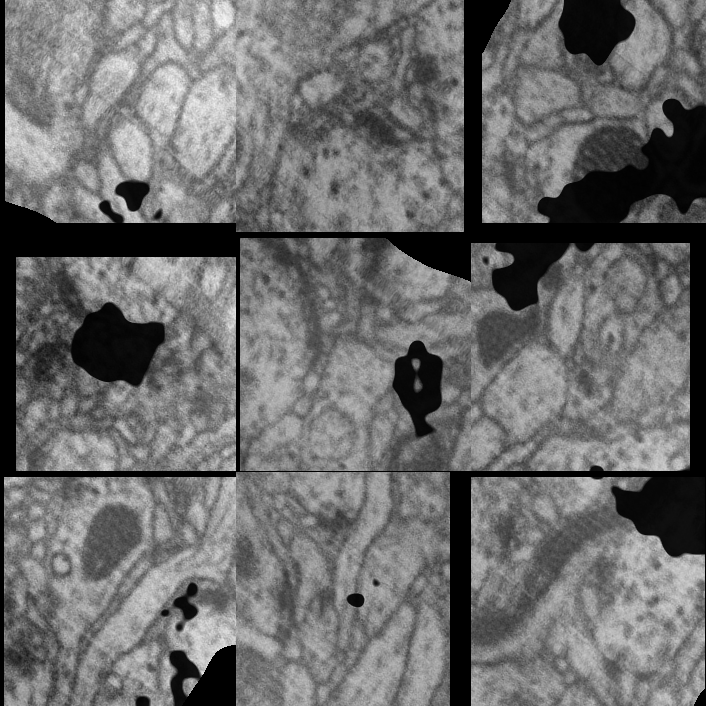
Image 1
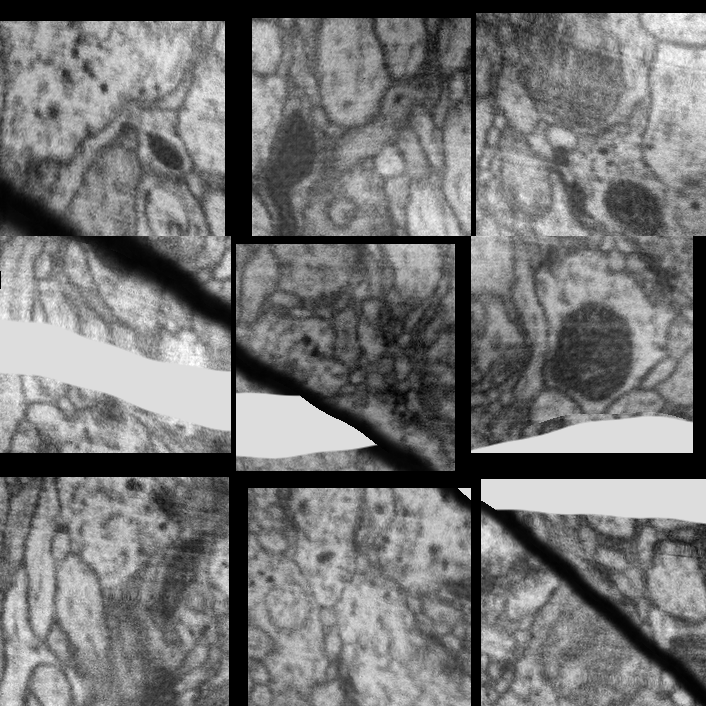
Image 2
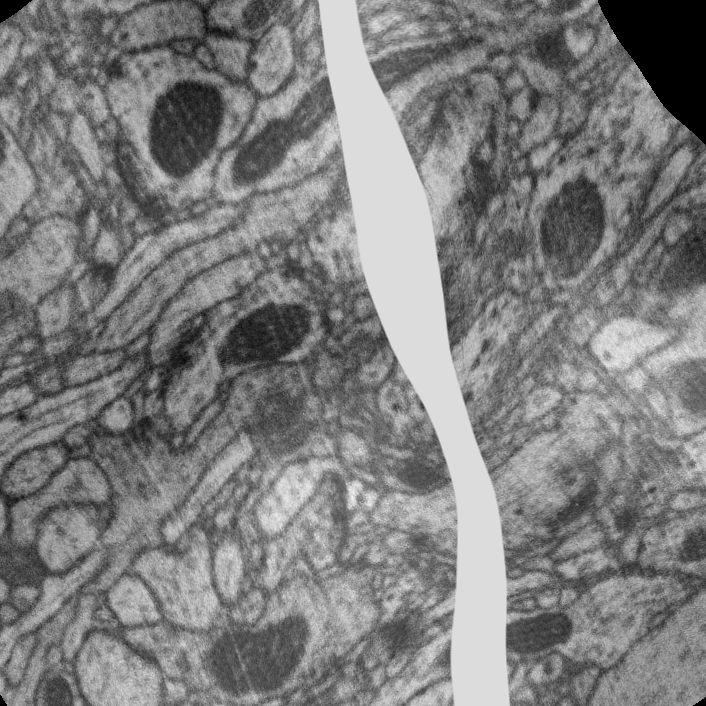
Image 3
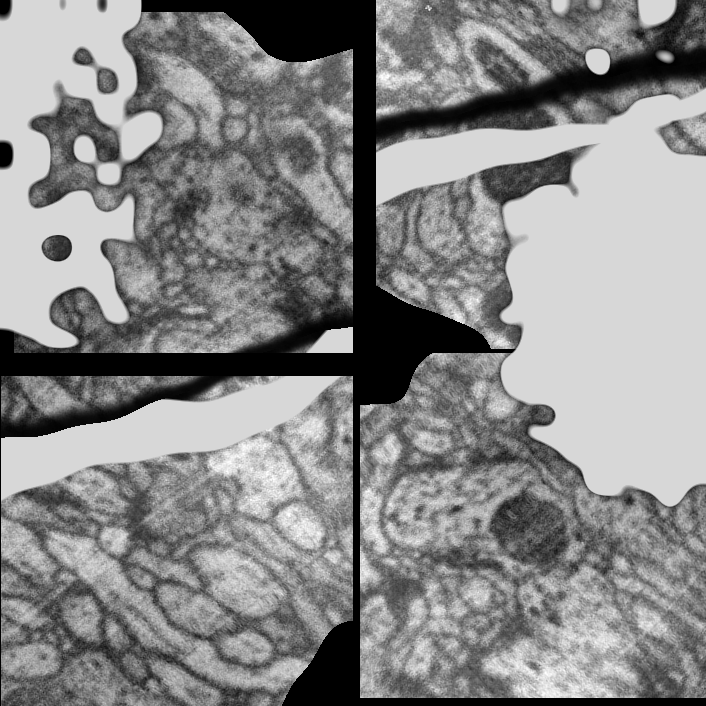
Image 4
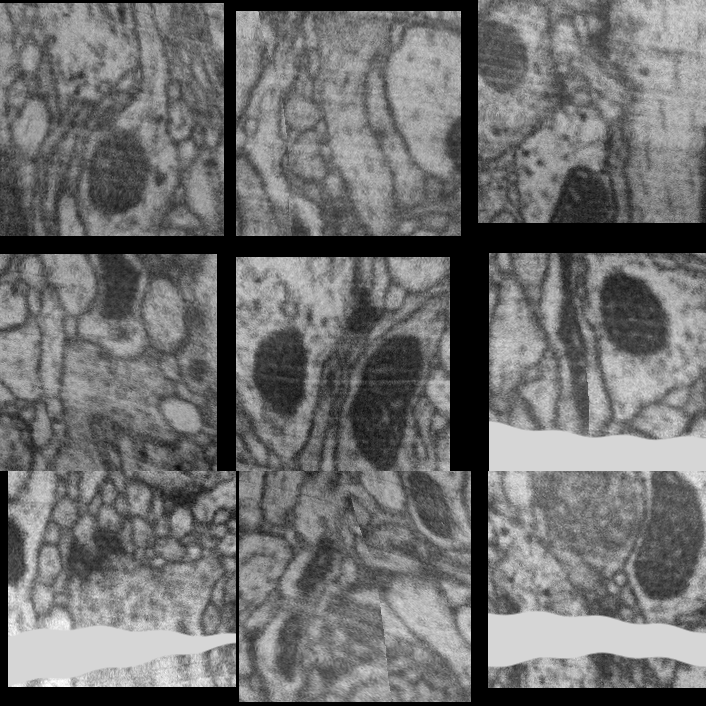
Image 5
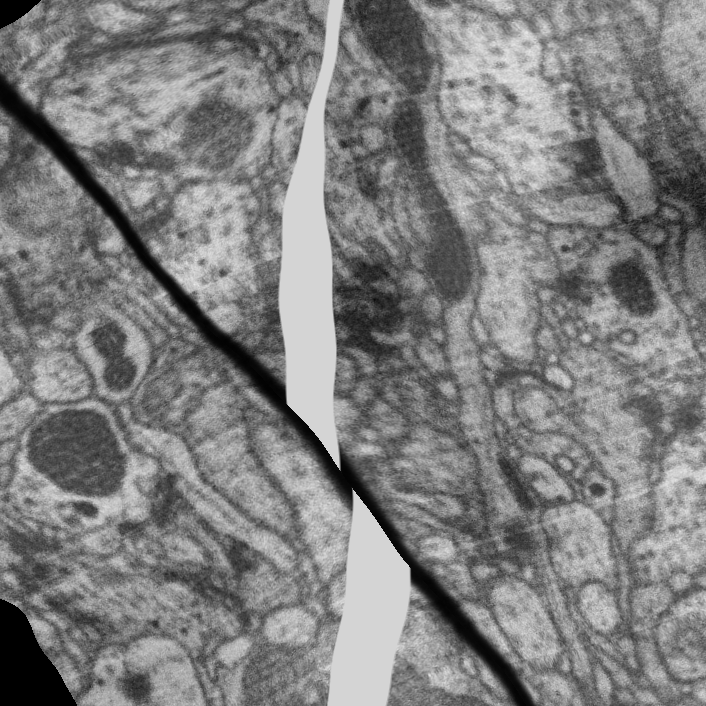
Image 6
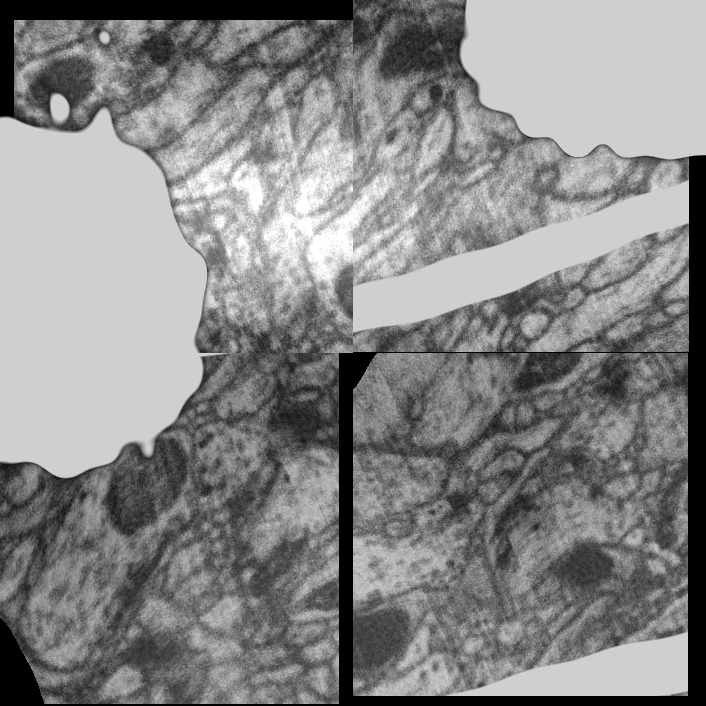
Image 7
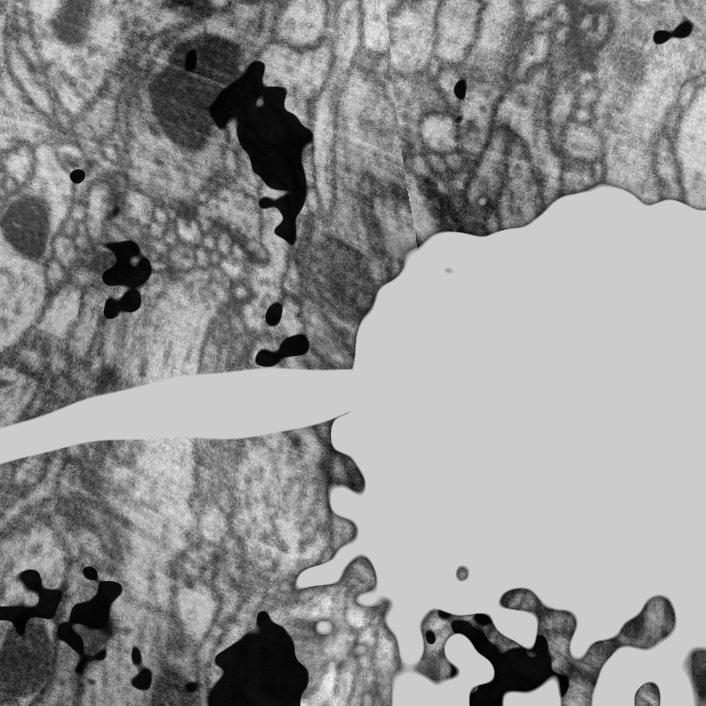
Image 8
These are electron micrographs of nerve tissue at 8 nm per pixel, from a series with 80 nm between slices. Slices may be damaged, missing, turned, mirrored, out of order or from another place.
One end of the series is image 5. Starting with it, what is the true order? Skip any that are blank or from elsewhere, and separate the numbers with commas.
5, 8, 3, 7, 4, 6, 1, 2

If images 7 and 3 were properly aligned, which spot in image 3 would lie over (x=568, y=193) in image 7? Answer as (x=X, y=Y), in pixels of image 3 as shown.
(x=85, y=498)

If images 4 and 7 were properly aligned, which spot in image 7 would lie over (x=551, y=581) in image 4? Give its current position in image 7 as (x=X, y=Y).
(x=200, y=470)

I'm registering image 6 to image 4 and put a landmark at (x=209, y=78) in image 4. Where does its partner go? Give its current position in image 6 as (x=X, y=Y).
(x=654, y=181)

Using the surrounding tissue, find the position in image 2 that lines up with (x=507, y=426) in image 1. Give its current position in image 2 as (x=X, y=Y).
(x=219, y=76)

